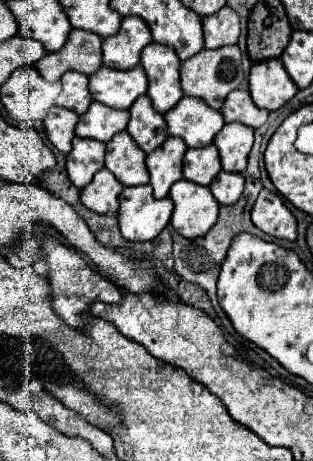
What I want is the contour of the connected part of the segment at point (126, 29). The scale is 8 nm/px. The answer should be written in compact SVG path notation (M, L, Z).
M127 16L121 22L121 30L103 40L103 62L107 68L131 70L139 64L143 48L151 42L149 26L141 18Z

